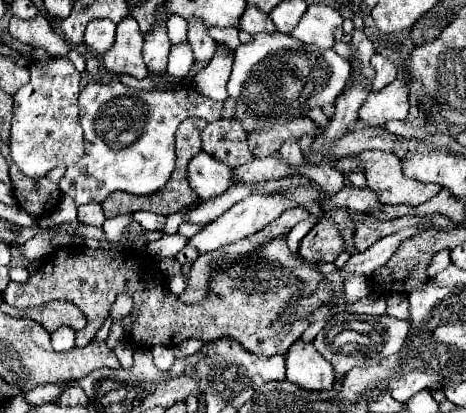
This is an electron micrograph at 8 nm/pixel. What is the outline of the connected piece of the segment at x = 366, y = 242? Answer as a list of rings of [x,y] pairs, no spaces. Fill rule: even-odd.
[[[345,209],[345,211],[349,213],[349,217],[355,223],[353,243],[355,243],[359,253],[369,249],[369,245],[379,241],[381,237],[397,233],[397,231],[409,227],[409,225],[417,225],[417,221],[423,221],[421,217],[399,217],[399,219],[391,219],[391,221],[379,221],[379,219],[365,215],[365,213],[357,213],[357,211],[351,211],[351,209]]]

